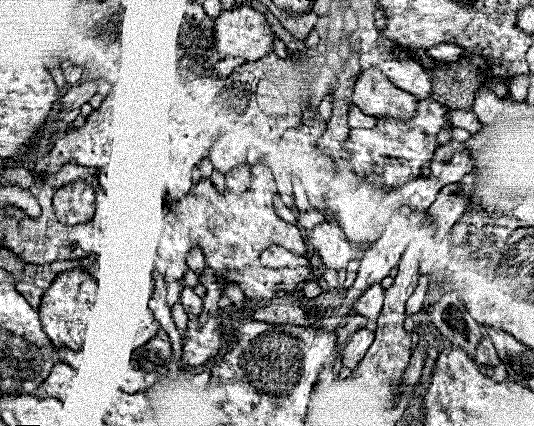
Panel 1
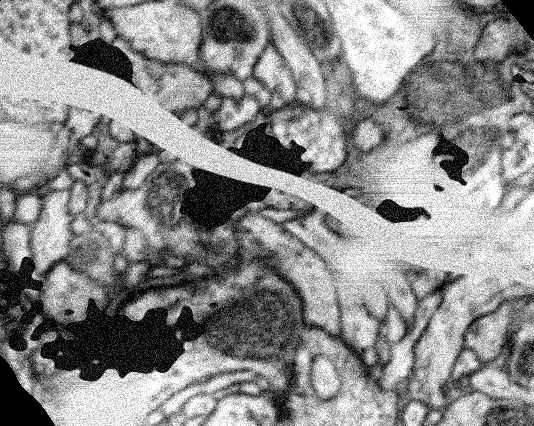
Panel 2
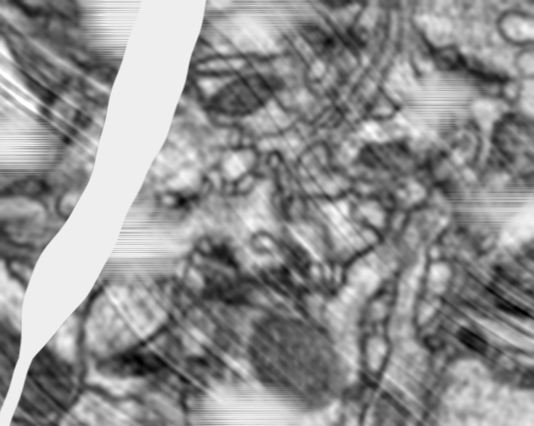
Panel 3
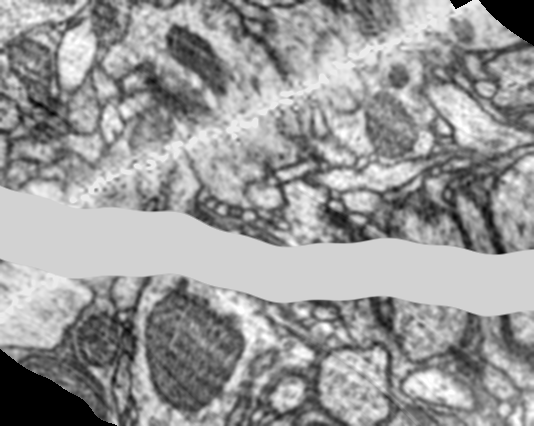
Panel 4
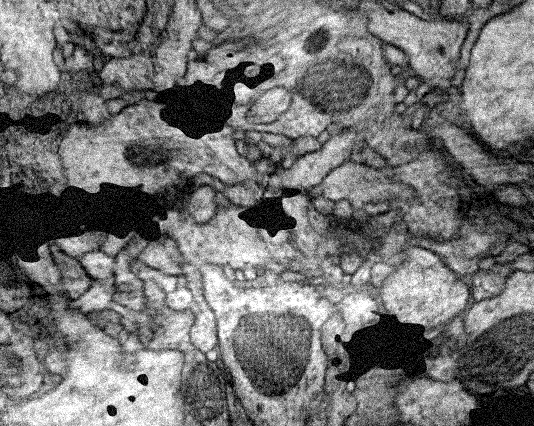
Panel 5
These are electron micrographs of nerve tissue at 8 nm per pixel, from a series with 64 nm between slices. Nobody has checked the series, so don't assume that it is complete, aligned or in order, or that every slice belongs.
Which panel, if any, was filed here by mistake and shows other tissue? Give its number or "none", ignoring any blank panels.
2

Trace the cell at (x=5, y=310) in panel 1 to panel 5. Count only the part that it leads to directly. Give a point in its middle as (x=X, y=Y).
(x=510, y=336)

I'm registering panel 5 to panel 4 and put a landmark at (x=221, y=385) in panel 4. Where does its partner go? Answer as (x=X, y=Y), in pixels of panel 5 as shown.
(x=307, y=353)

